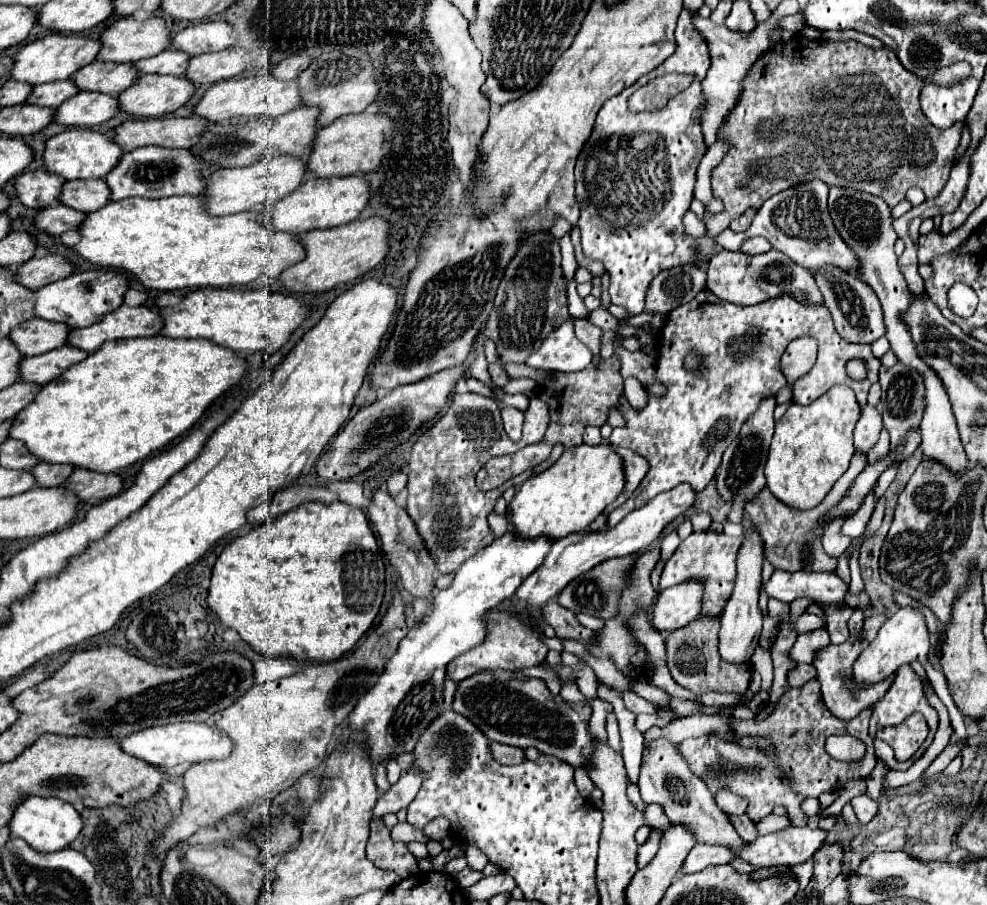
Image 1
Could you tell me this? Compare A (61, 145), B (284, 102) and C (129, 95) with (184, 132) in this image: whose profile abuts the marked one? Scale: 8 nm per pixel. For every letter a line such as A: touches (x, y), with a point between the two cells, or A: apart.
A: touches (117, 144)
B: touches (200, 117)
C: touches (153, 117)

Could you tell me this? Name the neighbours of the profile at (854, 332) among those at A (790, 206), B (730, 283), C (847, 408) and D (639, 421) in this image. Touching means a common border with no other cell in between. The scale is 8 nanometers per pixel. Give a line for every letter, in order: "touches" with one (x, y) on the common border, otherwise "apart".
A: touches (836, 265)
B: touches (818, 287)
C: apart
D: touches (836, 328)

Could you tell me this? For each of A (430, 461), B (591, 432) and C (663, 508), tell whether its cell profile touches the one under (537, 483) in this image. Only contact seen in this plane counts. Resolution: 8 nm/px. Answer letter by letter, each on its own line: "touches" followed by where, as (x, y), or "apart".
A: touches (544, 469)
B: touches (592, 445)
C: touches (571, 533)

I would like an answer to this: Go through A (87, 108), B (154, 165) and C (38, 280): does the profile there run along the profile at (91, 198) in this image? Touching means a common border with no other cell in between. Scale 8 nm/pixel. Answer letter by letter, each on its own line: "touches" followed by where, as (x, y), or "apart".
A: apart
B: touches (107, 186)
C: apart

